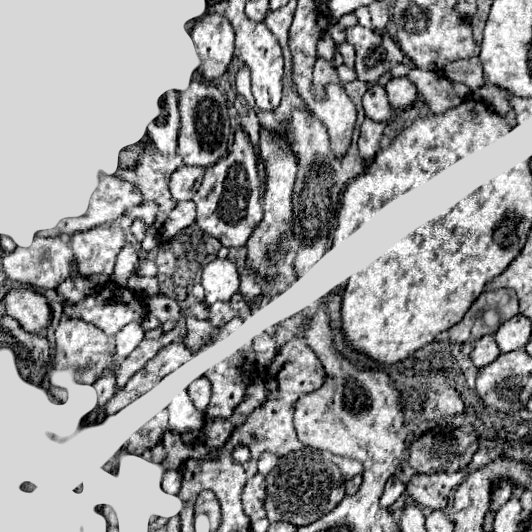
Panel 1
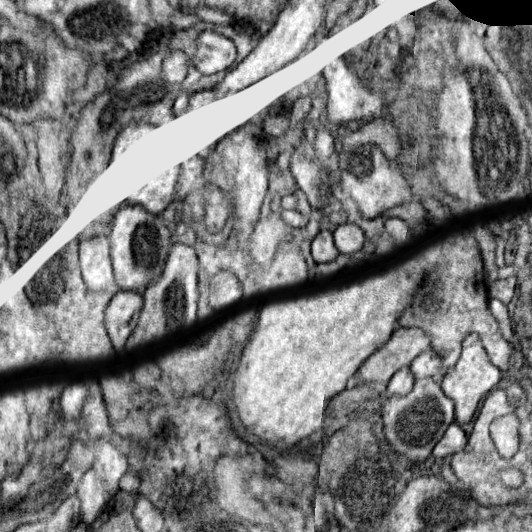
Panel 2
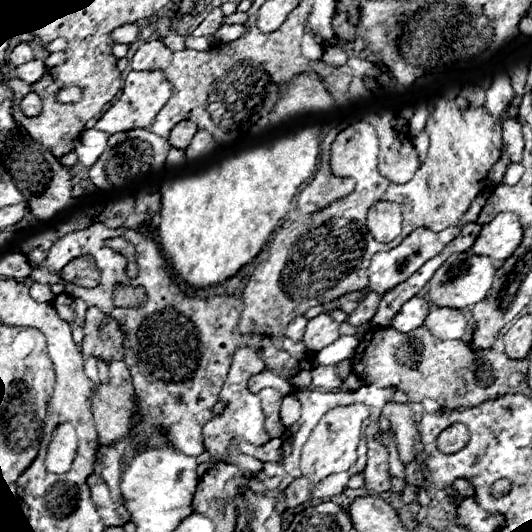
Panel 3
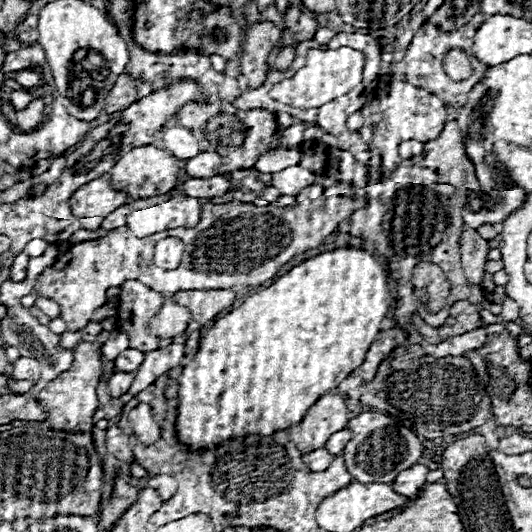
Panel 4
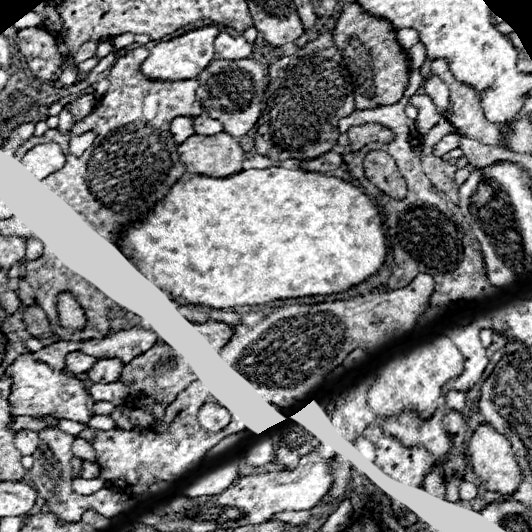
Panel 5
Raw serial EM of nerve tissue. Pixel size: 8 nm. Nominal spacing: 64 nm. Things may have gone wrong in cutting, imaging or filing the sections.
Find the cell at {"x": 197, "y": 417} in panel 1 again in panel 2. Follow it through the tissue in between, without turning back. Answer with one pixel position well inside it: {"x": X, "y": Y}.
{"x": 89, "y": 489}

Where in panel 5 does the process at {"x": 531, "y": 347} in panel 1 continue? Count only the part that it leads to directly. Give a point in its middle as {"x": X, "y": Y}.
{"x": 186, "y": 54}

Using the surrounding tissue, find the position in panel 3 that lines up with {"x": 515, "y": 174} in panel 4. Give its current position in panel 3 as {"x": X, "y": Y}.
{"x": 118, "y": 419}

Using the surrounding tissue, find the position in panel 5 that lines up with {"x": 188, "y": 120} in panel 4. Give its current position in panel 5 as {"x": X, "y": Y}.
{"x": 282, "y": 463}

